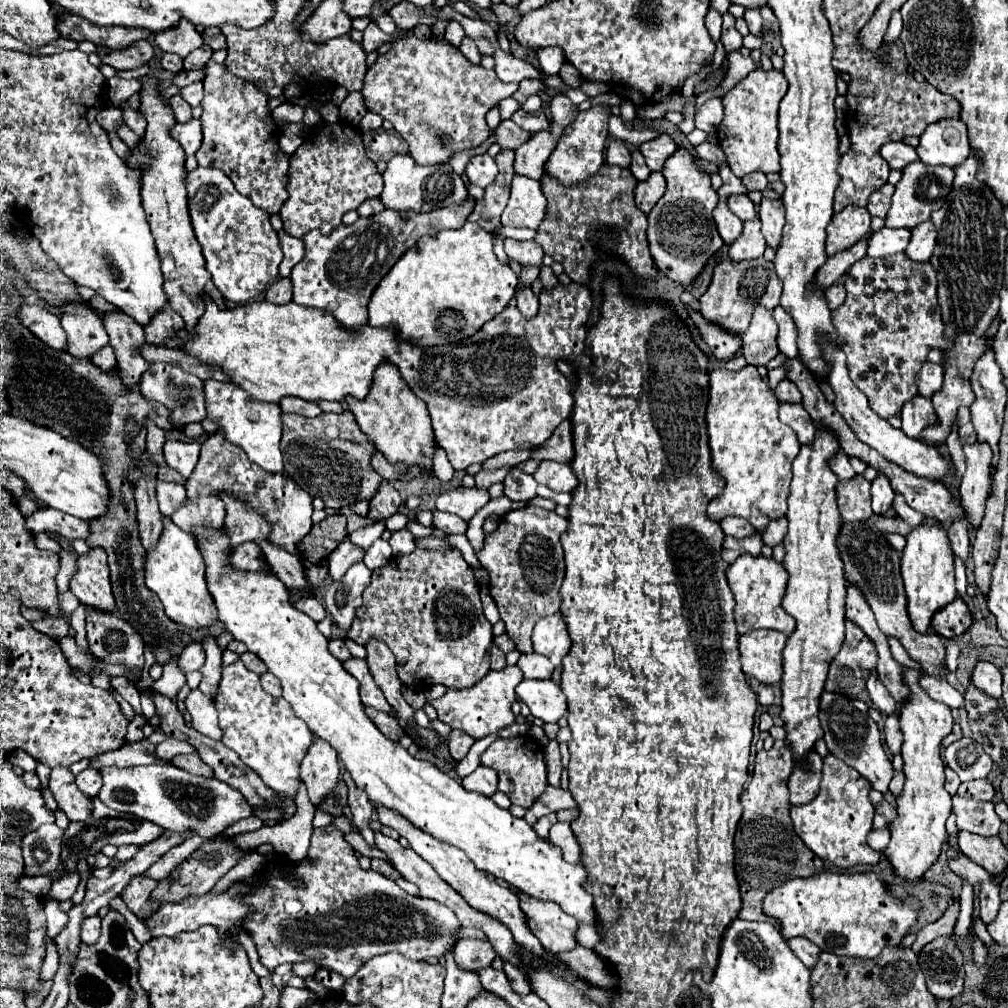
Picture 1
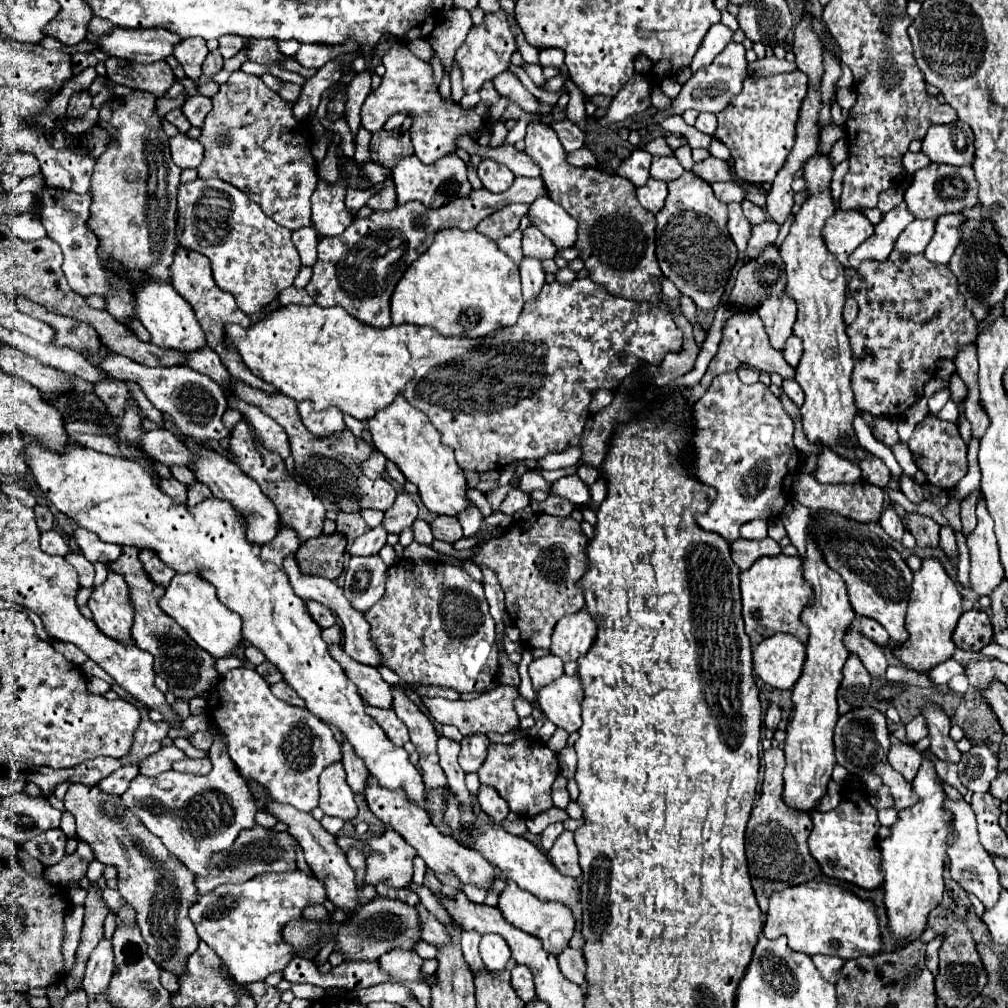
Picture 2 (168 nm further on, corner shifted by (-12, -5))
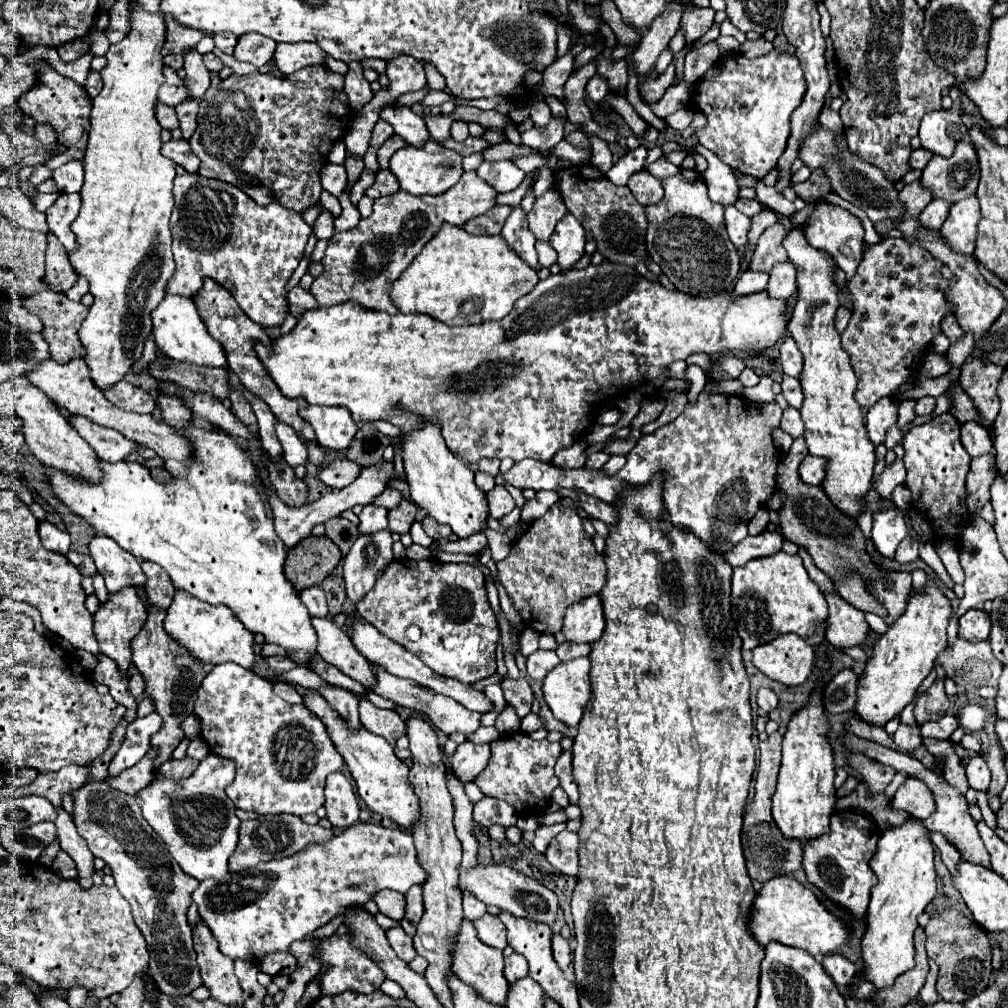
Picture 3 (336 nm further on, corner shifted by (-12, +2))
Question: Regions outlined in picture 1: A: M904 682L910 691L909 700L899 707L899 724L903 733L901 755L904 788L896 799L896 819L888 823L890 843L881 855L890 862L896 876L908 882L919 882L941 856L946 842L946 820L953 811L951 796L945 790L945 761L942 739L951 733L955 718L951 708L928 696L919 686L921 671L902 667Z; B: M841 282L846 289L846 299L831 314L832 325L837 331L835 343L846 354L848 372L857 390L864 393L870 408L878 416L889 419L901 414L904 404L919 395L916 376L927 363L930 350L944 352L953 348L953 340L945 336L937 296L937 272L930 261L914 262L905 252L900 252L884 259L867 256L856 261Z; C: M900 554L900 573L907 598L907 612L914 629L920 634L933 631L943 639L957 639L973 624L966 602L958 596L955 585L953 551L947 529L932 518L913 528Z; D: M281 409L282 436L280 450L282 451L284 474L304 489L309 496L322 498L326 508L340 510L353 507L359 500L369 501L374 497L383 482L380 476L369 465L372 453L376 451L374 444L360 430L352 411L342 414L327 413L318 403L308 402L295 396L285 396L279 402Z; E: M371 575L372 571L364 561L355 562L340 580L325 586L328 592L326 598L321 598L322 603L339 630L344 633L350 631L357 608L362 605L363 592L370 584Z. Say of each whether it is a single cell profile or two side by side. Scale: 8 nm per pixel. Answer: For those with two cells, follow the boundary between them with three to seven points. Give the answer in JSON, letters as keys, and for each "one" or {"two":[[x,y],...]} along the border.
{"A":"one","B":"one","C":{"two":[[958,596],[942,607],[931,618],[931,630]]},"D":{"two":[[324,410],[315,417],[305,417],[293,412],[281,412]]},"E":"one"}

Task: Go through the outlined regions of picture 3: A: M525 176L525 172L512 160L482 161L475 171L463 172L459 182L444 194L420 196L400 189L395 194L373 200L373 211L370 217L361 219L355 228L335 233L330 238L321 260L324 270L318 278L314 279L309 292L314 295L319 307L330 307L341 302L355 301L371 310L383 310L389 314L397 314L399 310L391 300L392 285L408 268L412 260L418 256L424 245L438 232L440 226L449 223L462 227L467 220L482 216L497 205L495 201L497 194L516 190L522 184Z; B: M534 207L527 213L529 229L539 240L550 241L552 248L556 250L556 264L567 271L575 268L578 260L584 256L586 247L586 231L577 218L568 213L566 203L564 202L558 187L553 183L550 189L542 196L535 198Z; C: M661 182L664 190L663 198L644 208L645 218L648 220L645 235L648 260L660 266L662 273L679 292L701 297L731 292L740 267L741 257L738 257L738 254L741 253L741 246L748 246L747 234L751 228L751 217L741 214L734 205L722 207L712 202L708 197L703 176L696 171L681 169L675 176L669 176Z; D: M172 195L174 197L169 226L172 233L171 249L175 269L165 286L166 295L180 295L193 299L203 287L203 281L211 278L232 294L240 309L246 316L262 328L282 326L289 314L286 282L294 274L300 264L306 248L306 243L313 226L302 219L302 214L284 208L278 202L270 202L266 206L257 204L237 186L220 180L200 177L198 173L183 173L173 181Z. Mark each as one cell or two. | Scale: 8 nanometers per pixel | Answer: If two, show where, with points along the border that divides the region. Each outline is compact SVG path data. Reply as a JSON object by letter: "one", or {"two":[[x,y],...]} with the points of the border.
{"A":{"two":[[475,170],[486,182],[497,193]]},"B":{"two":[[567,212],[553,229],[549,240]]},"C":{"two":[[725,207],[724,229],[731,243],[739,250]]},"D":"one"}

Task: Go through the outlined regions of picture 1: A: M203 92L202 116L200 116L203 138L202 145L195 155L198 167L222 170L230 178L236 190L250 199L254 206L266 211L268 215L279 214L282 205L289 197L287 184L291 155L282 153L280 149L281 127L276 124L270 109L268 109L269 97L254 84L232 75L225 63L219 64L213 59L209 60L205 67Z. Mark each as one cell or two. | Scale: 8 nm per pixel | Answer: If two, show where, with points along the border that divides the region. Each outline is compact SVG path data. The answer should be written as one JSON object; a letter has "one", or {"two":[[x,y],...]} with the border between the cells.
{"A":"one"}

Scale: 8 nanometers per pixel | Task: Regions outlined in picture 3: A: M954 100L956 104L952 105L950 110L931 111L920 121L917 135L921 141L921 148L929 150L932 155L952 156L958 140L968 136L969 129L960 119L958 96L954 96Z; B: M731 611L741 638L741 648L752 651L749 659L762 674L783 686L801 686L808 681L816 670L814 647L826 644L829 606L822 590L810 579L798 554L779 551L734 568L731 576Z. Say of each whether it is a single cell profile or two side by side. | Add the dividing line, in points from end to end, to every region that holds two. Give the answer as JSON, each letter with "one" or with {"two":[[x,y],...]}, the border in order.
{"A":"one","B":{"two":[[813,647],[796,633],[784,633],[750,650]]}}

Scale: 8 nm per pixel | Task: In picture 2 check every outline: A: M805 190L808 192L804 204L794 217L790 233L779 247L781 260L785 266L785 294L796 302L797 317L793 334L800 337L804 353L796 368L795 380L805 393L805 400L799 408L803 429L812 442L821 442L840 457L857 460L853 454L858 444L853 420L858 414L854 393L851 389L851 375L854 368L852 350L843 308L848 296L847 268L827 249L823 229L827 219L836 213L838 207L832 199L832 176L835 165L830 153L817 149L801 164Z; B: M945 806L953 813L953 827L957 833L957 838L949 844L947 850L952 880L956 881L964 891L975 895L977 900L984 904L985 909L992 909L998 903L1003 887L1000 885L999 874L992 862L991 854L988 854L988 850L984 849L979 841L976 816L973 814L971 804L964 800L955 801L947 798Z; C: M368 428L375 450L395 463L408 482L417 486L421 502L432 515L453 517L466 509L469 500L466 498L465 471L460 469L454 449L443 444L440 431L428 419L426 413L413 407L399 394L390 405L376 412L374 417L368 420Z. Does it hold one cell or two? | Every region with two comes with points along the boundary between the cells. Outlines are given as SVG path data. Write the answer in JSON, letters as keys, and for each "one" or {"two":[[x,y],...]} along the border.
{"A":"one","B":"one","C":"one"}

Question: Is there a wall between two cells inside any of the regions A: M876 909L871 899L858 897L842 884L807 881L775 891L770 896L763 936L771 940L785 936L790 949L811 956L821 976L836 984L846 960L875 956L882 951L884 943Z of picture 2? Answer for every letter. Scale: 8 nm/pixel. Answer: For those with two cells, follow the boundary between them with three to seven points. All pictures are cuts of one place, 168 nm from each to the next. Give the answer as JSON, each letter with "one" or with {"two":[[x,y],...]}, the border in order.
{"A":{"two":[[811,956],[816,953],[836,955],[844,962]]}}

